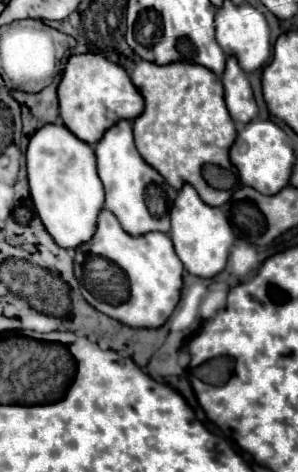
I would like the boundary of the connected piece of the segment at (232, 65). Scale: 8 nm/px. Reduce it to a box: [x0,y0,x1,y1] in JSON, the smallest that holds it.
[222,57,258,123]

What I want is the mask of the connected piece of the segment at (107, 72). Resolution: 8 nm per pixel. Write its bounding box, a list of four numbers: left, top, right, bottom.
[58,53,142,145]

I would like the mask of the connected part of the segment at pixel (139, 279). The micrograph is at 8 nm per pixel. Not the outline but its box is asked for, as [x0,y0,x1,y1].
[76,209,182,329]

